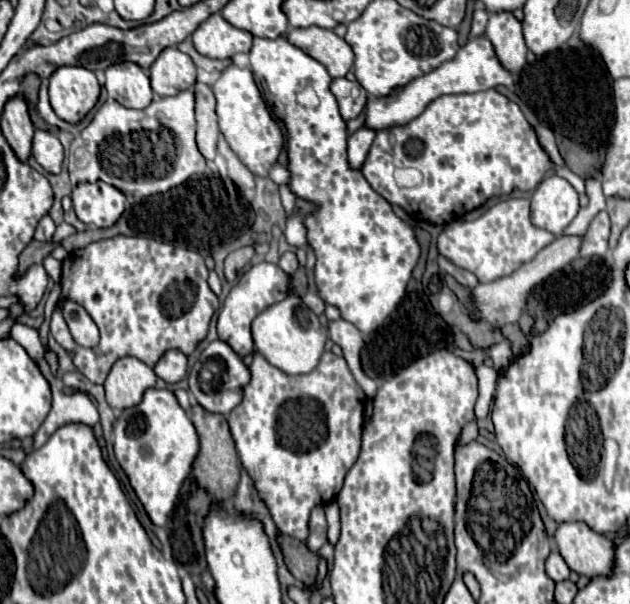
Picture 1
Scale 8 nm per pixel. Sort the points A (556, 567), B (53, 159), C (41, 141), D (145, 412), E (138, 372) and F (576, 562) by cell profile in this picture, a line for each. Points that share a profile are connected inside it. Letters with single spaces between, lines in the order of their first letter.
A
B C
D
E
F

